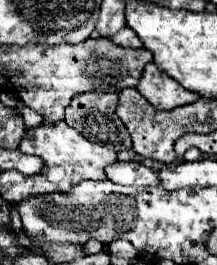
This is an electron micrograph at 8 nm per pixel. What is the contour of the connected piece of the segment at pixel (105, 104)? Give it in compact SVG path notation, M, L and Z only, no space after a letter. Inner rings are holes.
M84 92L72 98L66 108L66 124L84 138L122 152L132 146L124 124L114 116L118 96L114 92Z

